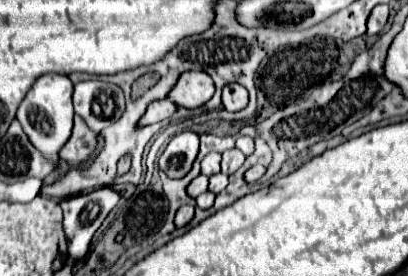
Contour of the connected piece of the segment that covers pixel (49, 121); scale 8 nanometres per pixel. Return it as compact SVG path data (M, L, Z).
M47 73L47 75L41 75L33 83L33 87L25 95L25 99L21 101L19 111L17 111L17 119L19 119L25 135L29 135L29 141L33 143L33 147L37 147L37 151L41 151L41 155L55 169L59 167L59 151L67 143L71 129L73 129L71 93L73 93L73 83L69 81L67 75Z

